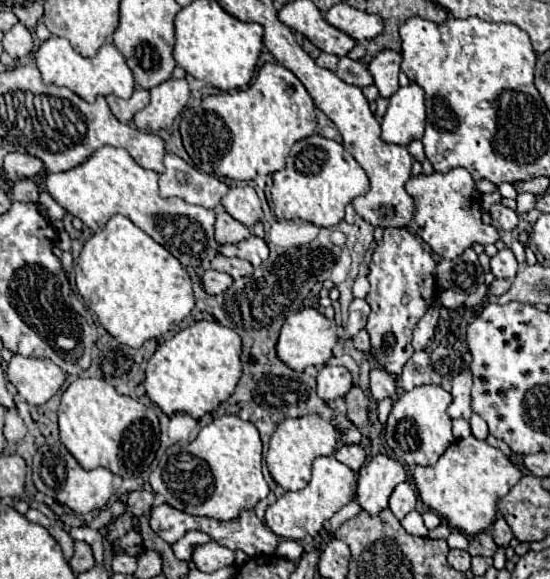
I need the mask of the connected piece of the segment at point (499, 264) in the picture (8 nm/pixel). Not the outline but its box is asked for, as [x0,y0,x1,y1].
[491,247,517,279]

